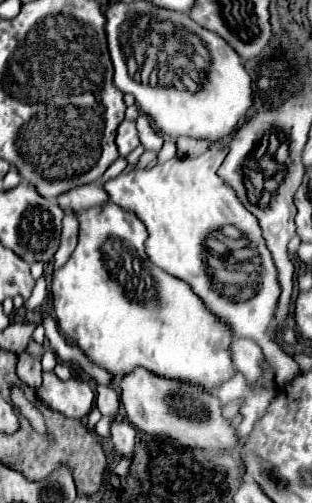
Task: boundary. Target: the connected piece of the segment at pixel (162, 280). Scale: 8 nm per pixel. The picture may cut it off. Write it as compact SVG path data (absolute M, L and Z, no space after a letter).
M110 202L102 204L102 208L88 208L78 220L78 246L70 260L52 274L50 286L60 332L112 378L128 376L134 368L146 368L160 378L194 384L204 392L216 394L216 388L238 374L232 362L234 332L230 332L230 324L222 324L222 320L202 304L202 298L194 294L190 284L176 280L146 256L146 228L132 212Z

